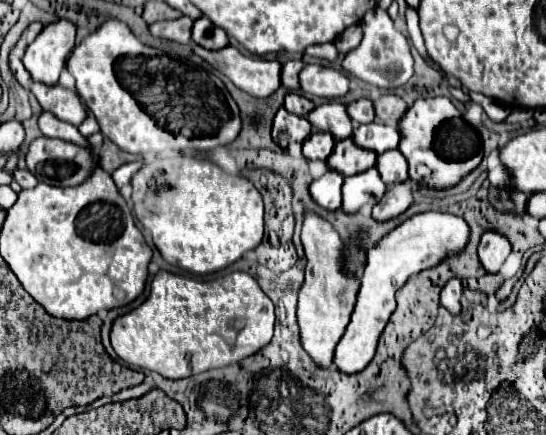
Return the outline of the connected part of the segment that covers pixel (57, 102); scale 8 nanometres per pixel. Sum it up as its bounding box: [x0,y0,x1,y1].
[32,83,86,125]

